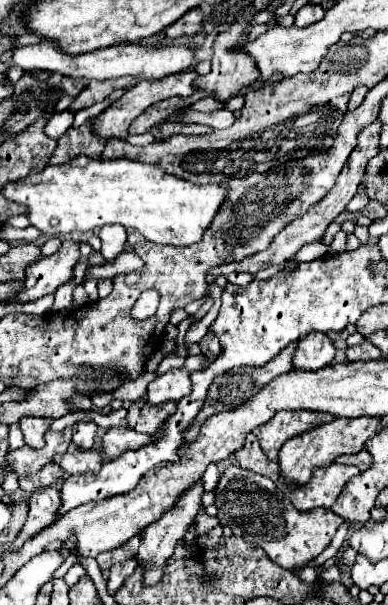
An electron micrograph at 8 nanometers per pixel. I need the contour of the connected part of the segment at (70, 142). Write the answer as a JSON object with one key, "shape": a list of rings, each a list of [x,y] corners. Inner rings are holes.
{"shape":[[[88,120],[80,128],[68,128],[68,132],[58,138],[58,146],[56,146],[54,154],[50,156],[48,164],[64,164],[64,162],[76,158],[78,154],[84,154],[88,158],[102,158],[106,140],[98,138],[92,132],[90,122],[92,120]]]}

